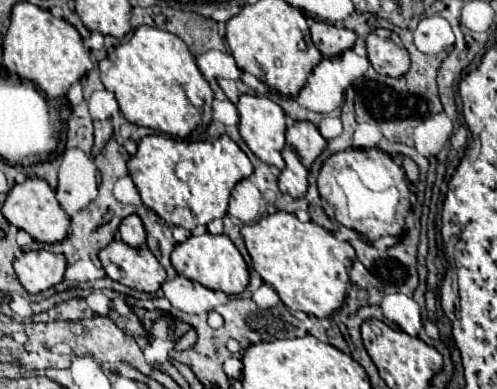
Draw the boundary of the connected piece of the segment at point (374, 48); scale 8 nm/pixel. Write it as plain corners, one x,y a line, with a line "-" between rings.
373,29
367,37
367,57
381,75
401,77
409,71
409,53
391,29

